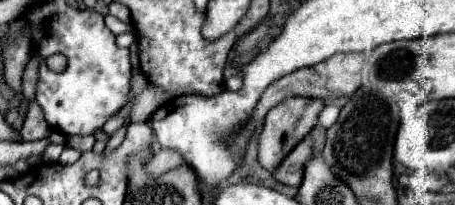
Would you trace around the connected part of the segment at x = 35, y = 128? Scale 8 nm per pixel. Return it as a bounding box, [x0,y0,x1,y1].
[22,101,50,141]

